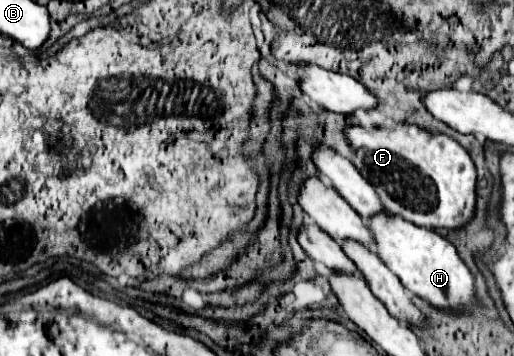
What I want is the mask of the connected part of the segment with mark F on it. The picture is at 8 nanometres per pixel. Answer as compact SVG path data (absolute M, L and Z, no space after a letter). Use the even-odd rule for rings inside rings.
M396 124L396 128L374 126L372 130L364 126L346 126L344 136L354 154L354 166L358 172L374 186L382 206L386 210L426 228L458 228L464 226L474 216L476 202L476 168L470 154L450 136L432 134L416 124Z

